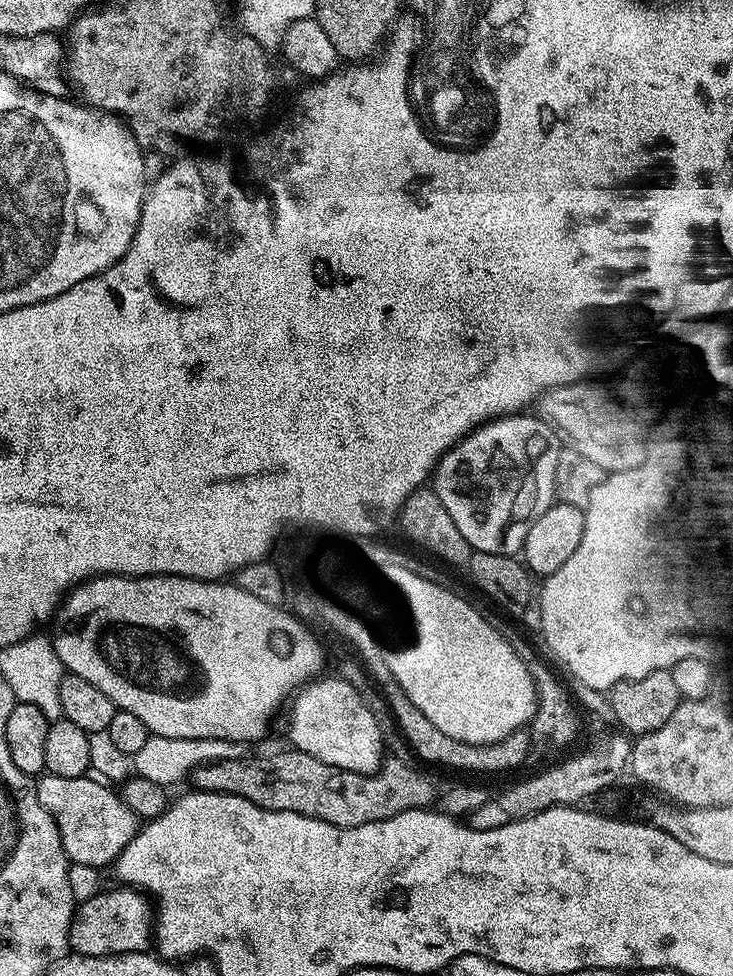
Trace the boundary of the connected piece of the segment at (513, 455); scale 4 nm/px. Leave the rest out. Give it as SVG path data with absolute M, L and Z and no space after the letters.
M532 414L502 416L498 420L481 424L475 432L452 447L436 465L434 491L438 498L442 498L446 510L450 510L454 526L462 530L462 538L466 538L468 545L475 551L499 556L523 553L530 526L556 500L556 471L562 444L543 432L546 424L539 415L528 415Z

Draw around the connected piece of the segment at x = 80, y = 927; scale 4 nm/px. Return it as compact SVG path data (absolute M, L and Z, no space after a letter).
M115 886L109 892L100 892L97 896L89 898L85 904L81 903L77 907L73 917L72 924L68 928L68 942L73 953L82 956L121 956L122 954L130 954L131 952L148 952L154 944L154 904L151 899L143 891L137 890L131 886Z

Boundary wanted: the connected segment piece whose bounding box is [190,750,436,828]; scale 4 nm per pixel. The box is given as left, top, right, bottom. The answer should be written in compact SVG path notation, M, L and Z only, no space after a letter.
M287 750L272 756L269 760L219 760L213 764L204 764L200 768L192 769L190 780L201 792L221 792L238 798L246 798L254 802L254 806L262 806L266 810L278 810L279 812L293 812L302 814L306 818L314 818L322 822L330 822L334 826L353 828L363 824L373 824L386 818L394 818L411 808L420 808L431 805L436 792L432 784L420 772L415 772L404 760L385 759L381 769L374 776L366 774L354 774L350 770L342 770L338 766L324 764L318 758L314 758L305 752Z

